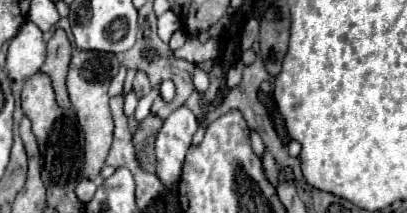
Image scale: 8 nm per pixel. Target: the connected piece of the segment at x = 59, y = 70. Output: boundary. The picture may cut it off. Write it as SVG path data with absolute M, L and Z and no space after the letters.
M57 28L53 38L47 42L47 60L41 66L41 72L49 74L61 108L69 108L69 94L65 88L65 78L67 78L67 70L69 70L69 62L71 62L71 52L73 52L73 48L71 48L71 42L69 42L65 30Z

